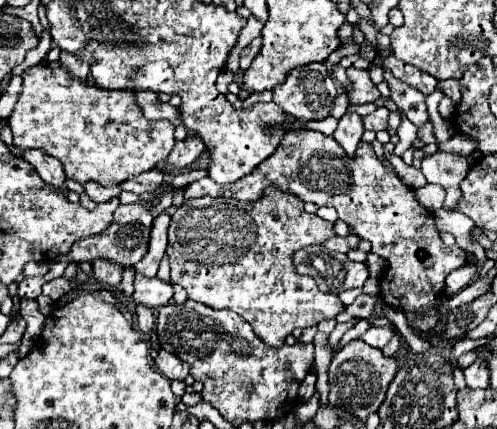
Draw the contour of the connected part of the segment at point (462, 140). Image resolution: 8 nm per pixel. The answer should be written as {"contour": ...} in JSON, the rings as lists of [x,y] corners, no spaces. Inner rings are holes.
{"contour":[[[454,134],[448,142],[438,144],[438,152],[450,152],[450,154],[462,154],[462,156],[470,156],[470,152],[474,152],[476,148],[478,148],[478,142],[462,134]]]}

